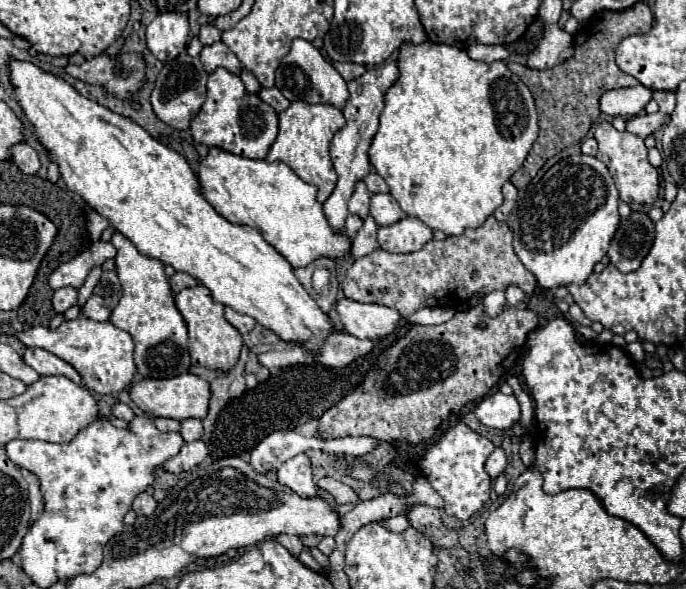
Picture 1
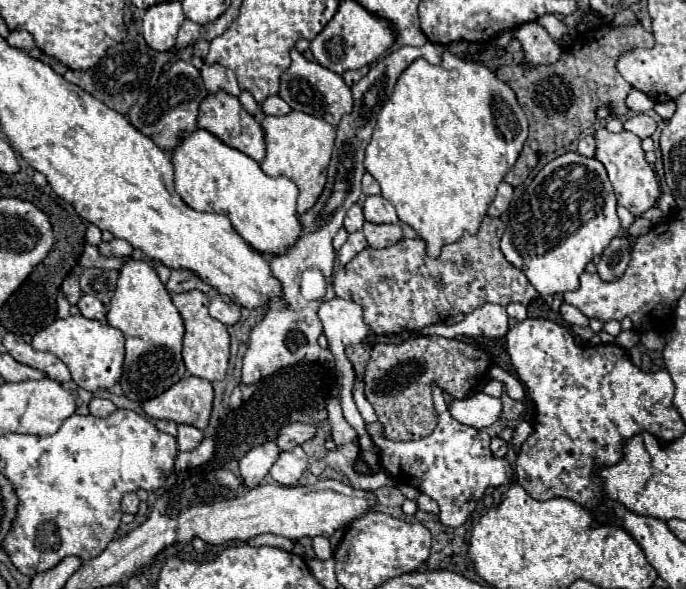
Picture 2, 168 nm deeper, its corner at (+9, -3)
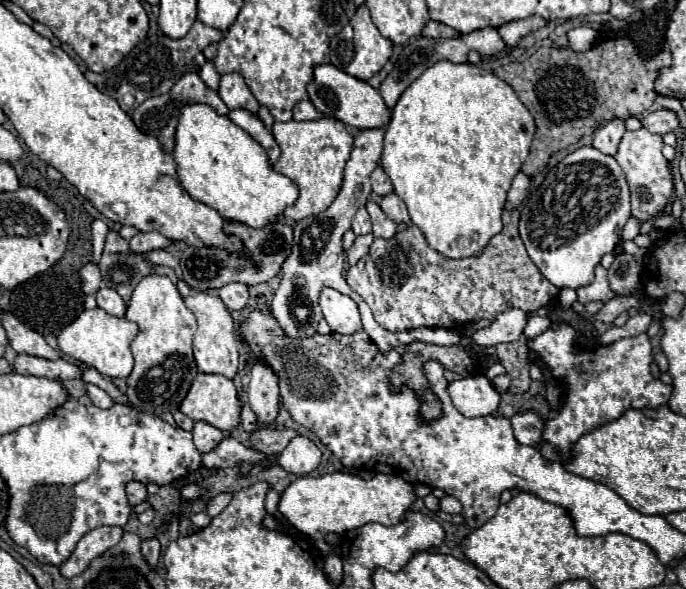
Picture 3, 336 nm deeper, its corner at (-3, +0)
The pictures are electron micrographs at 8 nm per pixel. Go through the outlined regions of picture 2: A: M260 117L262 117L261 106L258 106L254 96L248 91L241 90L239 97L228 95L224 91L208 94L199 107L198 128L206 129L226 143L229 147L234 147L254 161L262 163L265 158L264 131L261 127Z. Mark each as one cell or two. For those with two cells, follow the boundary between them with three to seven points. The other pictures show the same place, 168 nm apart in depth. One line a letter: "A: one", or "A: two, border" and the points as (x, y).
A: two, border (238, 97), (237, 99), (241, 106), (248, 113), (259, 119)

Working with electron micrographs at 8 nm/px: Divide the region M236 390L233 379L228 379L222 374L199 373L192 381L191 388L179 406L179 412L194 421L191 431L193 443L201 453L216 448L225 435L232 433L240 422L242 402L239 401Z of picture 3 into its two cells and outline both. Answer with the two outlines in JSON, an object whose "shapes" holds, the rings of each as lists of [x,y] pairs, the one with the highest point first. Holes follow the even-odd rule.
{"shapes":[[[[199,373],[182,399],[179,412],[194,423],[208,422],[225,434],[232,433],[241,420],[242,402],[236,390],[233,379],[222,374]]],[[[204,421],[194,423],[191,433],[193,434],[194,446],[201,453],[209,452],[209,450],[216,448],[226,435],[215,426]]]]}

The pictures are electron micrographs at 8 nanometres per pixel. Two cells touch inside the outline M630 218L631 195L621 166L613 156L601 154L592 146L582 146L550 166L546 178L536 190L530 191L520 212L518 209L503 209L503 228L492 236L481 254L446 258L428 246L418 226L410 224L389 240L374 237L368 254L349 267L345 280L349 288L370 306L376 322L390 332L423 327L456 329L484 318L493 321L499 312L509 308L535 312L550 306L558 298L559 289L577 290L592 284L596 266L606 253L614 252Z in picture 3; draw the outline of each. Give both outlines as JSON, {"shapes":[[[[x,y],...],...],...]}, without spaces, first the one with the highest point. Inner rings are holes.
{"shapes":[[[[592,146],[574,149],[556,165],[550,166],[538,188],[530,191],[519,212],[519,235],[526,252],[540,273],[556,288],[572,288],[592,284],[595,268],[606,253],[613,253],[621,242],[626,221],[631,218],[631,195],[621,166],[613,156],[601,154]]],[[[503,209],[501,232],[492,236],[481,254],[459,259],[446,258],[430,248],[422,230],[410,224],[389,240],[374,237],[368,254],[349,267],[345,280],[349,288],[362,296],[362,300],[370,306],[376,322],[390,332],[404,332],[423,327],[456,329],[467,322],[484,318],[493,321],[499,312],[505,312],[509,308],[519,308],[527,313],[547,308],[558,298],[559,289],[548,282],[536,264],[530,260],[519,235],[519,219],[518,209]]]]}

